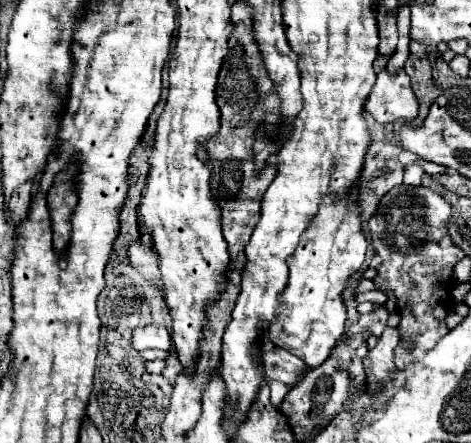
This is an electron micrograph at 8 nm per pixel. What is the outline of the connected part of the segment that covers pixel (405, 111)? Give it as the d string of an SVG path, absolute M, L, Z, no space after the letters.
M383 70L365 102L365 112L369 112L379 124L393 124L397 120L415 120L419 114L419 100L411 90L407 74L389 74Z

